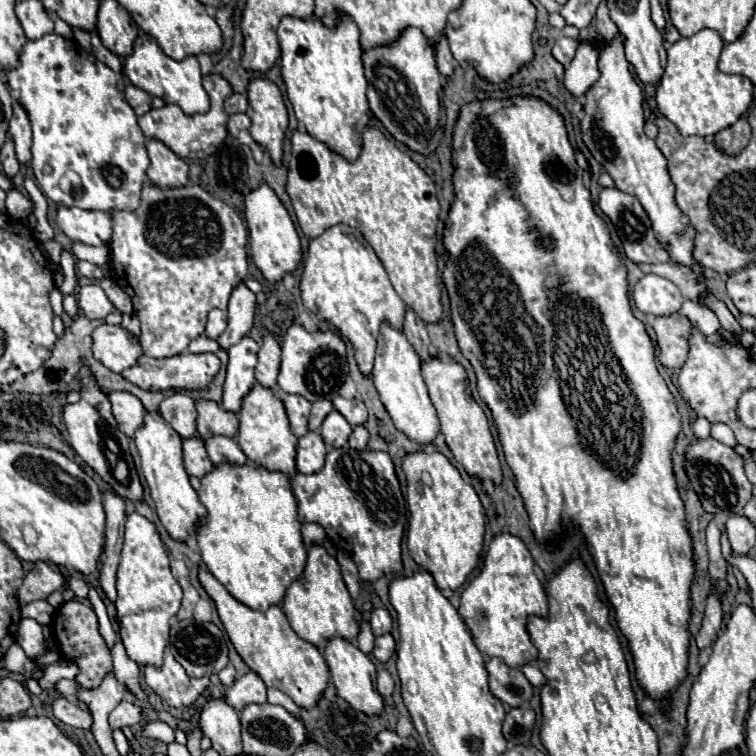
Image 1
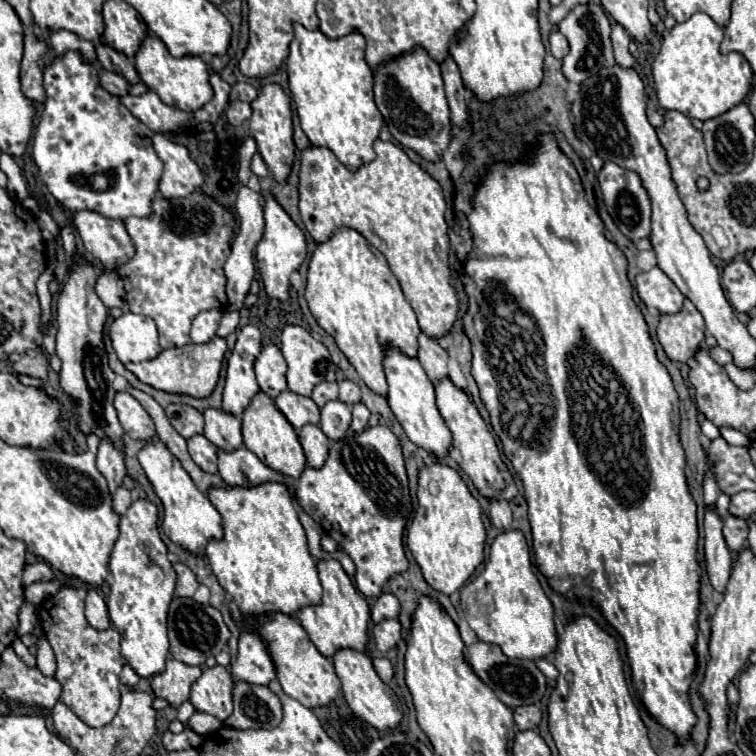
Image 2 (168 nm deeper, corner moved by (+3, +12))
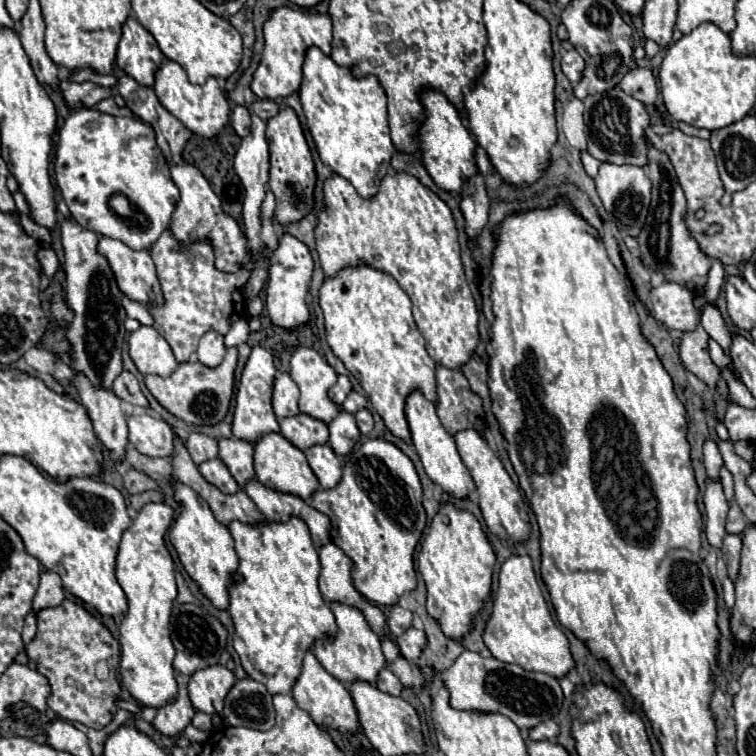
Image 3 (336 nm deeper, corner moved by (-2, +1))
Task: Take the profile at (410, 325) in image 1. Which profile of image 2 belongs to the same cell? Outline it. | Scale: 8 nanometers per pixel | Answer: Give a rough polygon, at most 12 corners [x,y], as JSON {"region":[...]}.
{"region":[[426,334],[418,360],[432,384],[448,378],[446,350]]}

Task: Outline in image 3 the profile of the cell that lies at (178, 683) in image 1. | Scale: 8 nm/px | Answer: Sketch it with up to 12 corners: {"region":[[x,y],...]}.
{"region":[[177,673],[175,701],[159,707],[153,727],[177,737],[195,709],[187,697],[189,677]]}

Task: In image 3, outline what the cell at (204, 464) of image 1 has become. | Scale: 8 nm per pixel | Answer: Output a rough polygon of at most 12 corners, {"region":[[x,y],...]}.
{"region":[[221,459],[201,463],[199,471],[223,493],[241,489]]}

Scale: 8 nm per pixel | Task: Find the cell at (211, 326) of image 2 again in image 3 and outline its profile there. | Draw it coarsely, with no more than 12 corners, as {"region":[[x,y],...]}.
{"region":[[207,331],[197,357],[207,367],[217,367],[225,355],[223,335]]}

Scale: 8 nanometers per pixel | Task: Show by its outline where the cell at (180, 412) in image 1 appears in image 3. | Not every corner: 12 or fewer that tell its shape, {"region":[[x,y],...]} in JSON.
{"region":[[189,433],[185,447],[197,465],[217,457],[217,441]]}

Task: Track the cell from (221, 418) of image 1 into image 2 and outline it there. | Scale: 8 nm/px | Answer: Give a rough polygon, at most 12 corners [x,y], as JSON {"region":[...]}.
{"region":[[208,408],[204,436],[224,452],[242,446],[236,416]]}

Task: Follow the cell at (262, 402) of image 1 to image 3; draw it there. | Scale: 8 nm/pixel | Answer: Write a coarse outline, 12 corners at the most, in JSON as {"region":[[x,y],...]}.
{"region":[[281,433],[255,443],[255,477],[305,501],[319,489]]}

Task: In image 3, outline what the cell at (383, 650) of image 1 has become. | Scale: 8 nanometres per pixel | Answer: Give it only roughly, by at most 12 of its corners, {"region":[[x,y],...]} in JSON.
{"region":[[411,627],[395,637],[407,661],[415,661],[425,647],[423,631]]}

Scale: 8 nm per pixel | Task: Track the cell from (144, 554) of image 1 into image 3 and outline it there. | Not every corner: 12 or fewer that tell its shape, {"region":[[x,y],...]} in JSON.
{"region":[[165,503],[123,533],[121,677],[147,707],[177,695]]}

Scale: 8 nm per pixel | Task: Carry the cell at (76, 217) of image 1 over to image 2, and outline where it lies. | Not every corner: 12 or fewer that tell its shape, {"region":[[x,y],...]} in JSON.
{"region":[[76,212],[86,252],[106,270],[134,256],[124,222],[98,212]]}

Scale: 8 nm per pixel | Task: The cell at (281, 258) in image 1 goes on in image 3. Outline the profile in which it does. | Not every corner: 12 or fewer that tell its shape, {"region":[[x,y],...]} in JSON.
{"region":[[283,233],[269,255],[267,311],[293,329],[309,319],[309,247]]}

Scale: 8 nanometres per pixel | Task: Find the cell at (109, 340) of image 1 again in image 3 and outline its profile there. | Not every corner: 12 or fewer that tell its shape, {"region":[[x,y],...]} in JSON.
{"region":[[153,327],[131,333],[139,373],[169,377],[177,367],[169,343]]}

